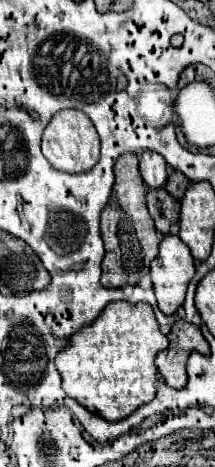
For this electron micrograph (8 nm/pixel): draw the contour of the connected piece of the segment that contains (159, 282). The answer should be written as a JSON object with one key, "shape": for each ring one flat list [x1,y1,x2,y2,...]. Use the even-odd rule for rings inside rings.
{"shape":[[168,233,160,241,158,257,150,263,150,275,158,309,166,315,174,313,182,305,186,287,194,277,194,259,178,235]]}

